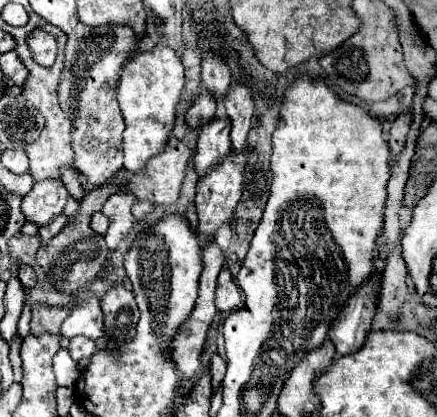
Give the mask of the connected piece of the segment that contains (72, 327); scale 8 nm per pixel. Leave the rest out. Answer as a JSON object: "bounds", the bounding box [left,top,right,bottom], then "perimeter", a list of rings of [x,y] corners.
{"bounds":[61,298,103,340],"perimeter":[[[87,298],[85,302],[81,302],[79,306],[75,306],[71,310],[71,314],[65,318],[61,332],[63,338],[75,338],[79,334],[98,340],[103,338],[103,312],[99,308],[99,300],[97,298]]]}

